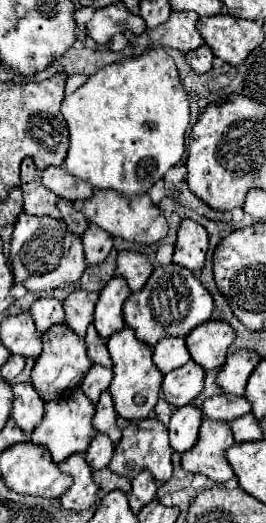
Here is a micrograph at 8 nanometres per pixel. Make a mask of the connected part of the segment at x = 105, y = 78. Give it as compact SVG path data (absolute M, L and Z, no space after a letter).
M150 49L140 57L130 57L102 67L82 87L66 95L62 115L70 129L70 149L64 167L96 189L116 189L124 195L146 193L164 173L180 163L184 153L184 133L188 127L188 95L182 87L174 59L166 49Z

